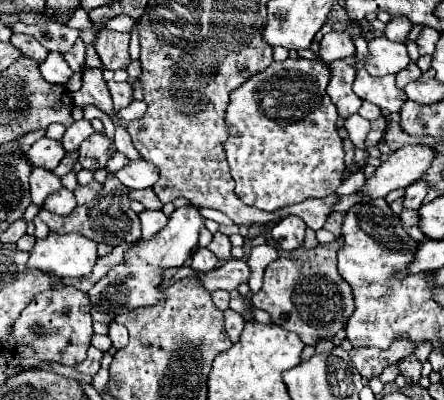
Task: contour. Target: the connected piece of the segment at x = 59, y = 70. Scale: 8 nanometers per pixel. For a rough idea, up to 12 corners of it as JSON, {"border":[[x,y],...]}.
{"border":[[50,53],[40,63],[48,83],[64,85],[74,75],[62,53]]}

